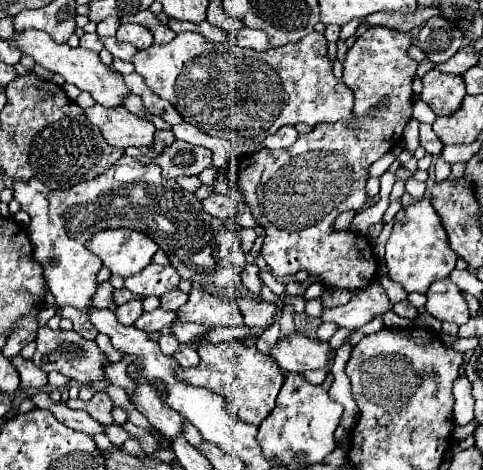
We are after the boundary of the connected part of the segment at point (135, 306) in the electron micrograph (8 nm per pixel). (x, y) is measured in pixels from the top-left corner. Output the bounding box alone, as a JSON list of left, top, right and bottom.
[114,301,142,325]

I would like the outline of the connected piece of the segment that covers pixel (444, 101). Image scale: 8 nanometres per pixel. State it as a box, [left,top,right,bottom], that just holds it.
[420,69,466,115]

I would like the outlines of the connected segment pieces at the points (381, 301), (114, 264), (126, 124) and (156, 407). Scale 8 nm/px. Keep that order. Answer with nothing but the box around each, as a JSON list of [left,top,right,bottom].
[[322,281,392,329],[88,229,158,277],[84,105,154,147],[128,385,184,439]]

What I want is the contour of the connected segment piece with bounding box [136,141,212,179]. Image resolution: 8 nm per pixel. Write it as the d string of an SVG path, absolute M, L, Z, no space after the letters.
M174 141L168 145L160 157L150 159L146 155L136 157L142 163L154 163L162 169L164 179L178 179L178 177L192 177L200 175L204 169L212 167L212 153L206 147L196 147L184 141Z

